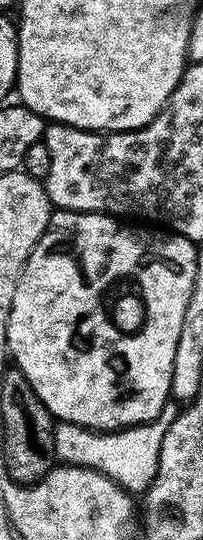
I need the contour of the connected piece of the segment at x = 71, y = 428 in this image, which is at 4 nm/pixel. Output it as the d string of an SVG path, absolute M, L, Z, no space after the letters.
M167 401L165 408L153 420L139 426L130 426L124 430L86 430L72 422L59 422L55 427L55 456L60 463L69 466L84 466L96 470L110 478L116 486L122 486L128 492L145 492L157 476L157 464L161 456L161 440L173 424L177 406L174 401Z

